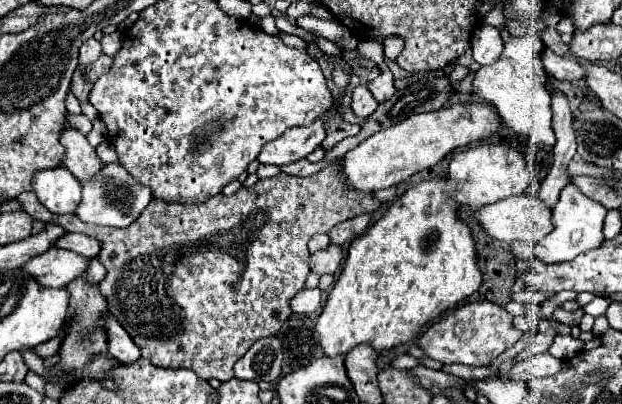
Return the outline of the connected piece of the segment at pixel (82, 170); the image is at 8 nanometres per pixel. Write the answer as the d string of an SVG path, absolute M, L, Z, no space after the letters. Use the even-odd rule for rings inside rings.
M65 124L61 144L67 148L65 168L69 172L73 172L73 176L81 184L85 184L87 178L95 178L99 174L99 170L103 168L103 162L99 160L99 156L95 154L95 148L91 148L91 144L87 142L87 138L81 132L77 132L69 124Z

